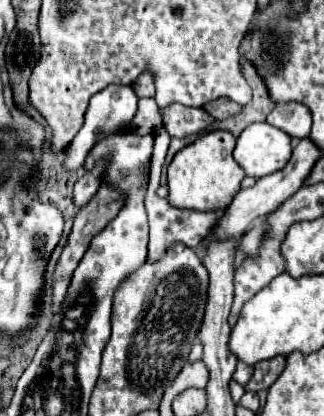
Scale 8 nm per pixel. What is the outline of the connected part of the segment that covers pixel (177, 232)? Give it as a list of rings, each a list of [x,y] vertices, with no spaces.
[[[156,193],[146,195],[146,211],[148,211],[148,221],[150,221],[150,243],[148,243],[148,261],[158,261],[170,245],[182,243],[186,247],[198,247],[200,239],[206,237],[210,231],[210,225],[218,221],[222,215],[220,211],[208,211],[208,213],[198,213],[198,211],[188,211],[188,209],[176,209],[172,207],[166,199],[160,199]]]

